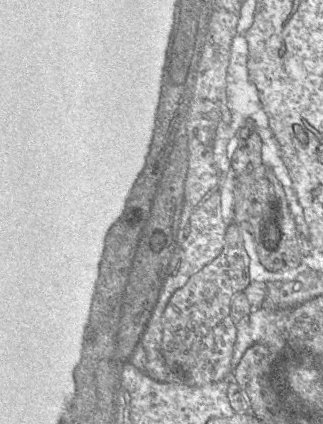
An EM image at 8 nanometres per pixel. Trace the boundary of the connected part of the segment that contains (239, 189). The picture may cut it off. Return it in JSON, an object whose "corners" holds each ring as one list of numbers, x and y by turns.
{"corners":[[263,163,251,174,233,177,234,222,241,233,248,232,254,241,261,265,270,272,284,272,302,263,300,235,290,211,286,194,274,171]]}

